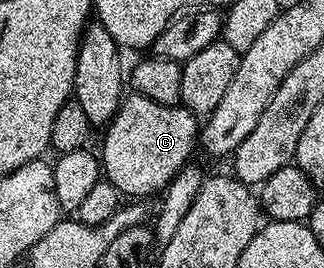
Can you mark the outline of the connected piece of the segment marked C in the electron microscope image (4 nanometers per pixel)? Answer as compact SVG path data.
M132 91L120 102L120 110L112 116L103 130L104 142L98 148L98 156L103 176L111 185L128 199L144 199L163 194L168 185L176 178L178 171L193 160L192 152L198 149L198 117L183 105L163 105L146 99L141 93Z

